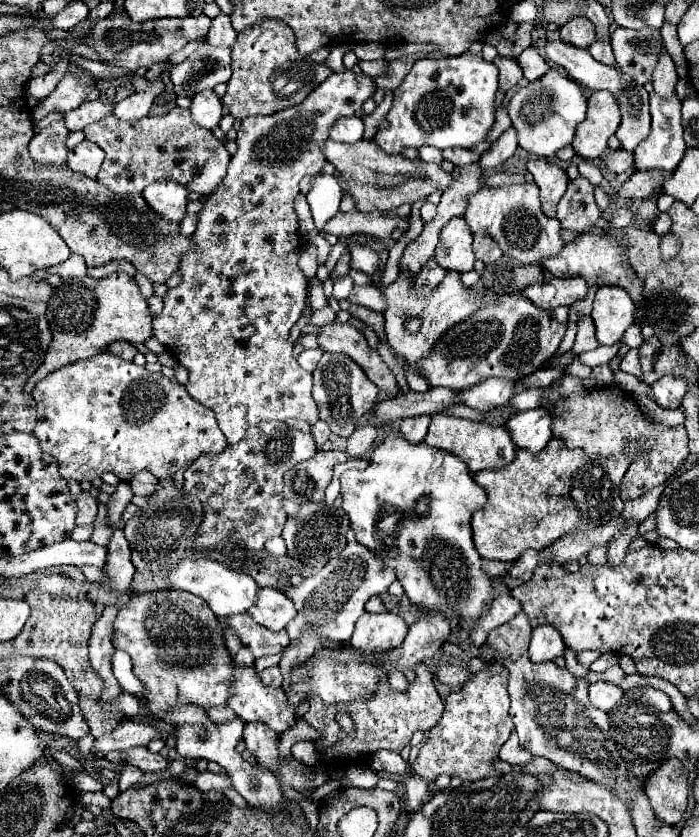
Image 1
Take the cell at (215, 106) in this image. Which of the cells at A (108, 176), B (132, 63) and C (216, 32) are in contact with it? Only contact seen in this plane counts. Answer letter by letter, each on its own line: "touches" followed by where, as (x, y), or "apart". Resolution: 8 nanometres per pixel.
A: touches (198, 123)
B: apart
C: apart

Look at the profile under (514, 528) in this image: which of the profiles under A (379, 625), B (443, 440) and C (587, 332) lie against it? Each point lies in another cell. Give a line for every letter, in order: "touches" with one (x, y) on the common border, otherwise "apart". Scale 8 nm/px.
A: apart
B: touches (497, 469)
C: apart

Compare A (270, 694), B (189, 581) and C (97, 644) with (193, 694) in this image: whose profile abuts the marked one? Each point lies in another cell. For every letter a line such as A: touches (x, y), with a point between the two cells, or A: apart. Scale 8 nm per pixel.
A: touches (231, 683)
B: touches (198, 597)
C: touches (112, 629)

